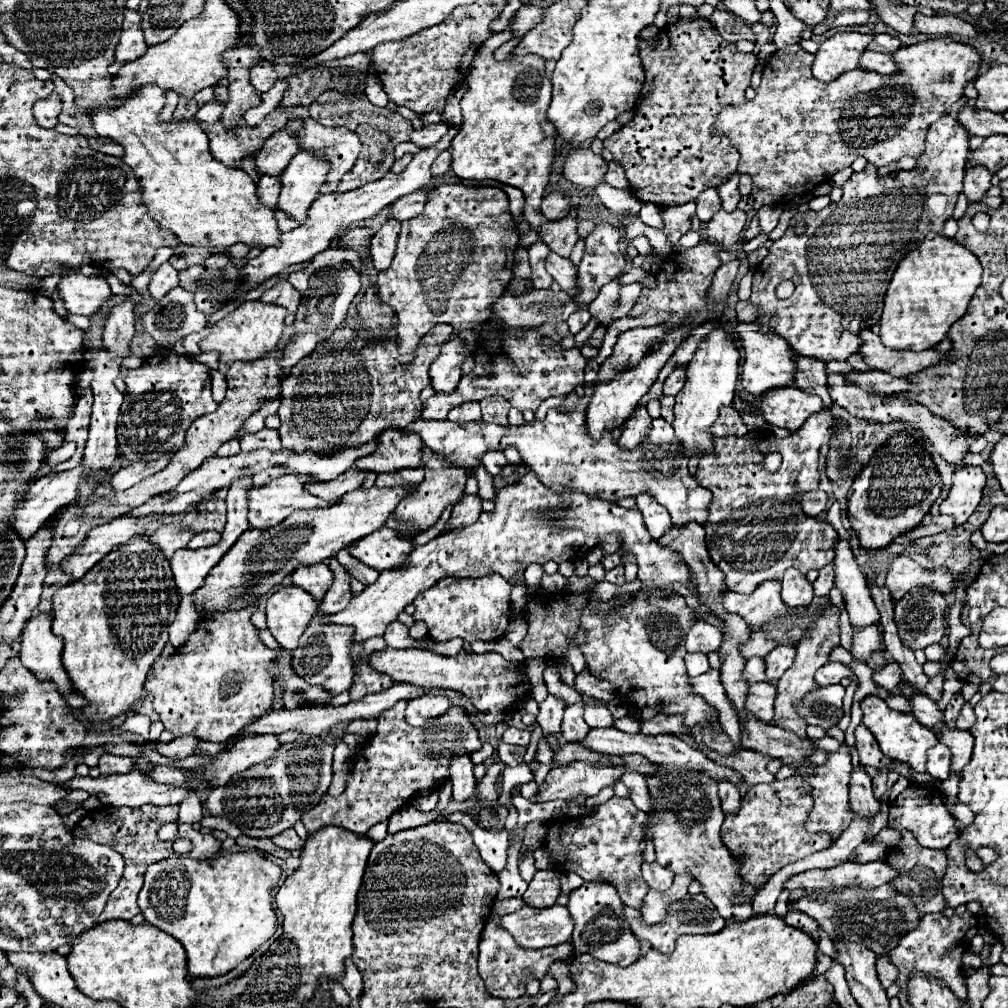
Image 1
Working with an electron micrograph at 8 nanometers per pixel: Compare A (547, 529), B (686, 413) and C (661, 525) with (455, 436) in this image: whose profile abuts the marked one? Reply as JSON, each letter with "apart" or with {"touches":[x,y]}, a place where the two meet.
{"A":{"touches":[569,490]},"B":{"touches":[675,434]},"C":{"touches":[659,503]}}

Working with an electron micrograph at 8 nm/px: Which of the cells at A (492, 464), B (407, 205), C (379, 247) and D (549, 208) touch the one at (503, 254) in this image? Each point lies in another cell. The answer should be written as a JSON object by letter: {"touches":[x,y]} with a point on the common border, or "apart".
{"A":"apart","B":{"touches":[421,210]},"C":{"touches":[395,249]},"D":"apart"}

